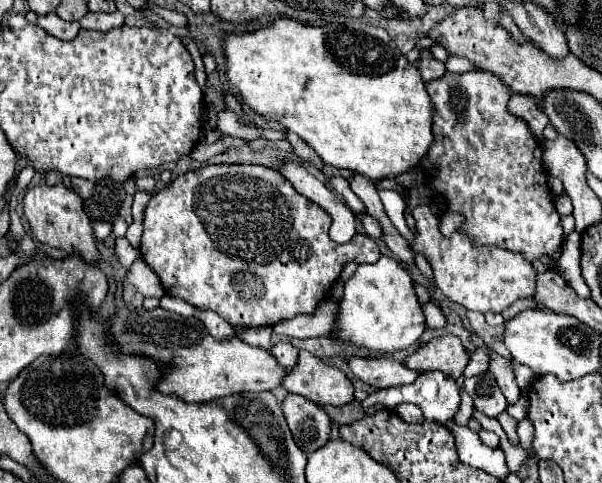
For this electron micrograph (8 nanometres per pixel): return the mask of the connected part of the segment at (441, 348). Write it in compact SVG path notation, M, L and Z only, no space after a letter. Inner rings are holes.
M440 336L420 346L414 354L408 356L406 366L416 372L440 370L450 378L460 378L470 356L462 346L458 336Z

